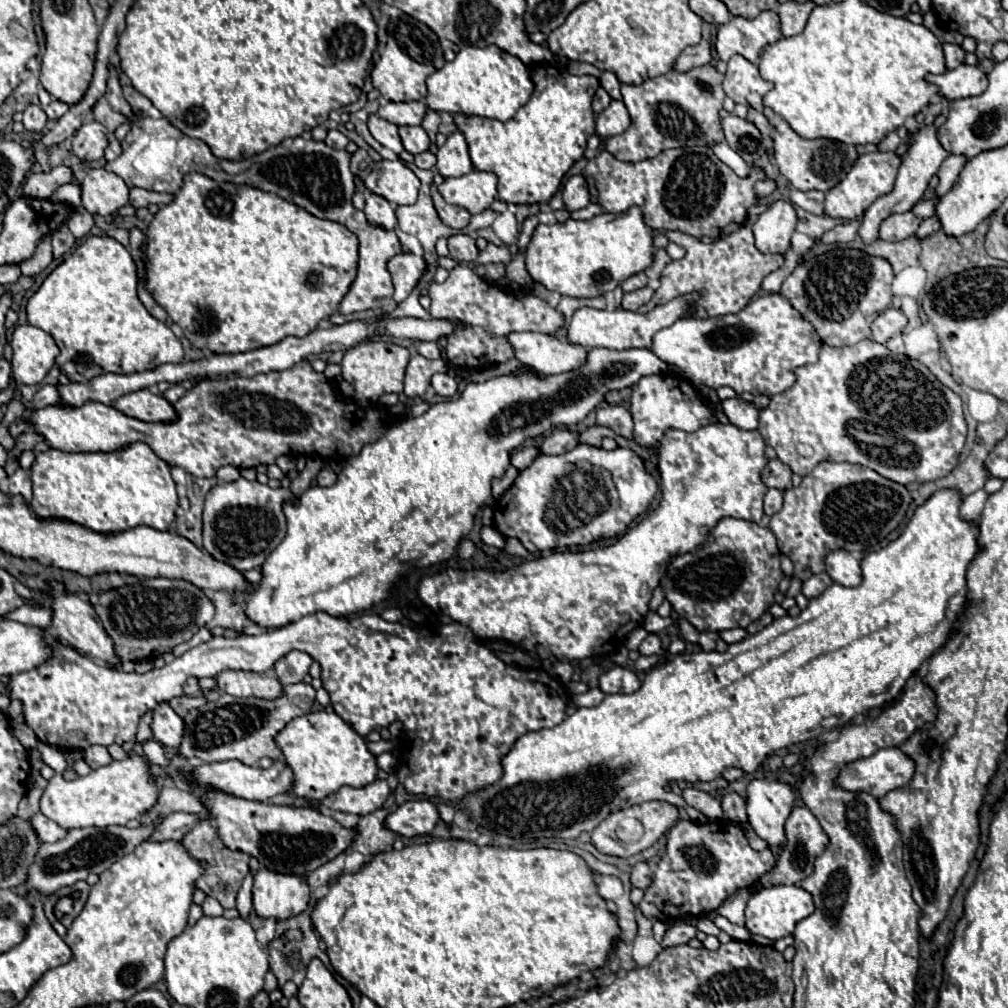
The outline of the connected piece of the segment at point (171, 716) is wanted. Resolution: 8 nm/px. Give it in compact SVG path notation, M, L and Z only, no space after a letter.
M164 702L162 706L154 708L152 732L154 738L164 746L180 746L184 738L184 720Z

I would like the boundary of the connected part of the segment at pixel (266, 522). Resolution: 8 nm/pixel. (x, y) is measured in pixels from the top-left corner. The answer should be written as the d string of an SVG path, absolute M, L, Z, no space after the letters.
M238 478L236 482L226 482L214 486L206 494L204 504L204 548L206 552L236 568L238 572L246 572L252 568L260 568L262 562L270 556L270 552L282 542L286 536L286 518L282 512L282 502L290 496L290 492L280 490L280 528L278 514L272 504L272 488L260 484L258 480L250 482L246 478Z

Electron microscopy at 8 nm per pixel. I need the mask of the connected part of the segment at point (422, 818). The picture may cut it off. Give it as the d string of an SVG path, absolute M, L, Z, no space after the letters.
M408 800L386 818L386 826L400 836L412 838L432 832L438 820L440 820L440 812L436 804L428 800Z

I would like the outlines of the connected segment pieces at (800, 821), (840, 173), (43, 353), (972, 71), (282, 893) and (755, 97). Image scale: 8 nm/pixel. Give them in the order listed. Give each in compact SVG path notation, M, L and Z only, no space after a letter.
M794 808L786 820L786 846L782 848L782 856L774 870L762 876L764 886L778 886L778 884L798 884L802 878L810 876L814 870L814 858L822 854L826 848L826 834L822 832L818 820L808 808Z
M780 120L774 128L776 128L774 136L772 136L774 138L774 164L778 166L780 174L796 190L802 190L802 192L806 192L806 190L828 192L830 188L834 188L838 182L842 182L846 178L846 174L850 172L850 168L858 160L856 146L826 140L826 138L806 140L806 138L798 136L786 120Z
M32 324L16 326L10 344L12 344L12 352L14 352L14 356L12 356L12 376L18 384L40 384L44 380L44 376L48 374L48 370L54 366L54 358L60 352L54 338L50 334L46 334L44 330L32 326Z
M962 64L954 70L946 70L944 74L928 74L928 82L936 84L948 100L958 100L958 98L968 98L968 96L978 96L986 90L988 78L978 66L968 66Z
M258 870L254 876L254 912L260 918L288 920L306 910L310 890L304 878L286 874L270 874L270 870Z
M732 56L728 60L728 70L724 76L724 92L736 104L744 104L758 112L764 110L764 96L772 90L772 82L766 82L758 74L758 66L742 56Z

